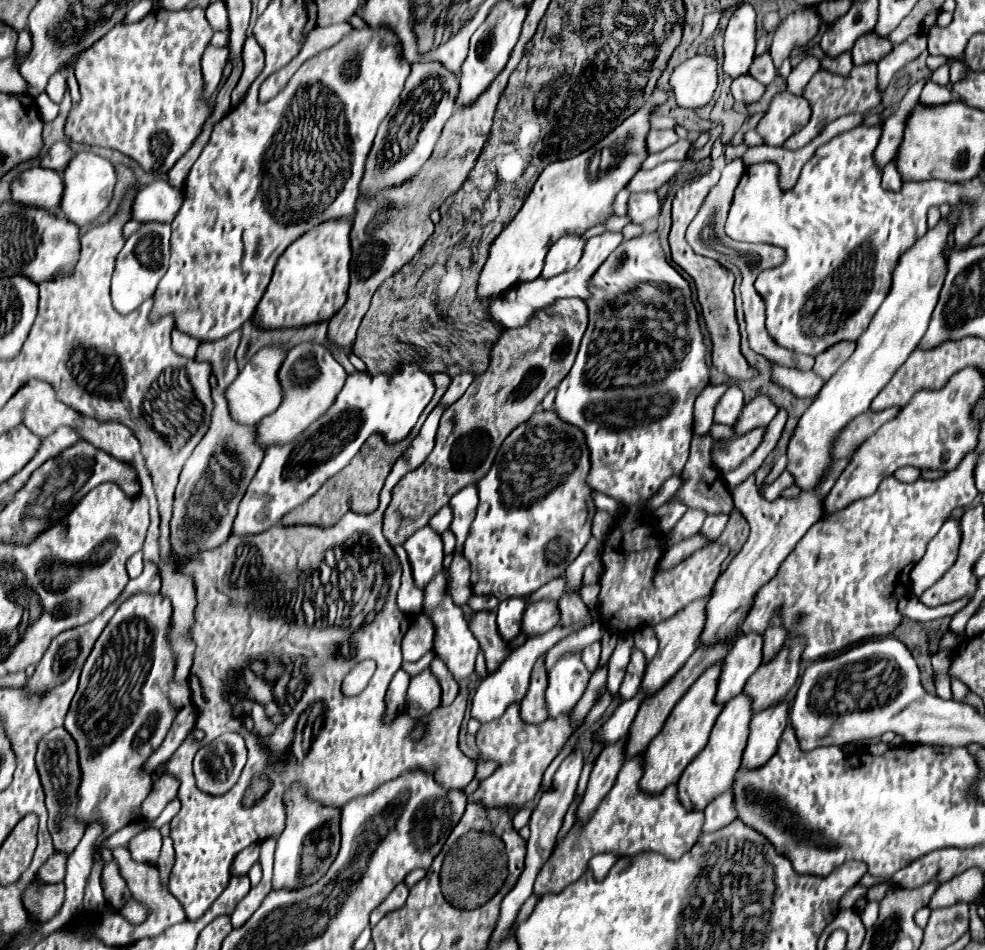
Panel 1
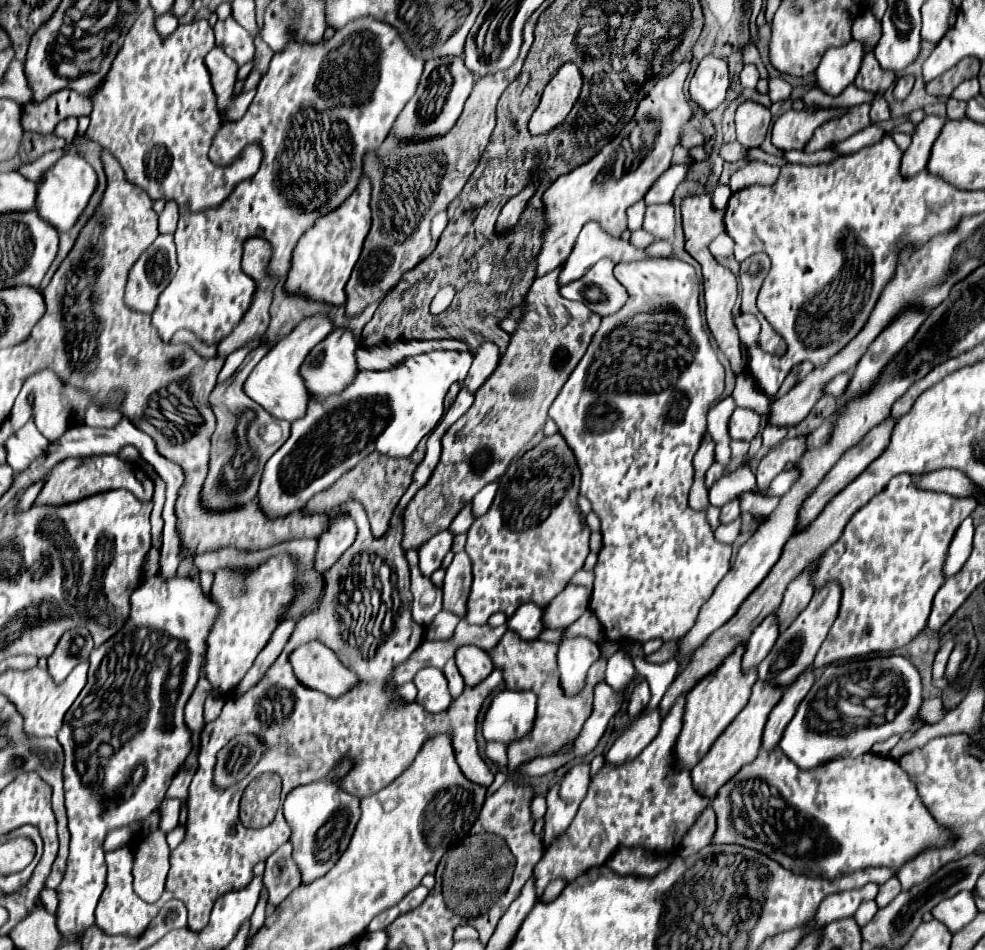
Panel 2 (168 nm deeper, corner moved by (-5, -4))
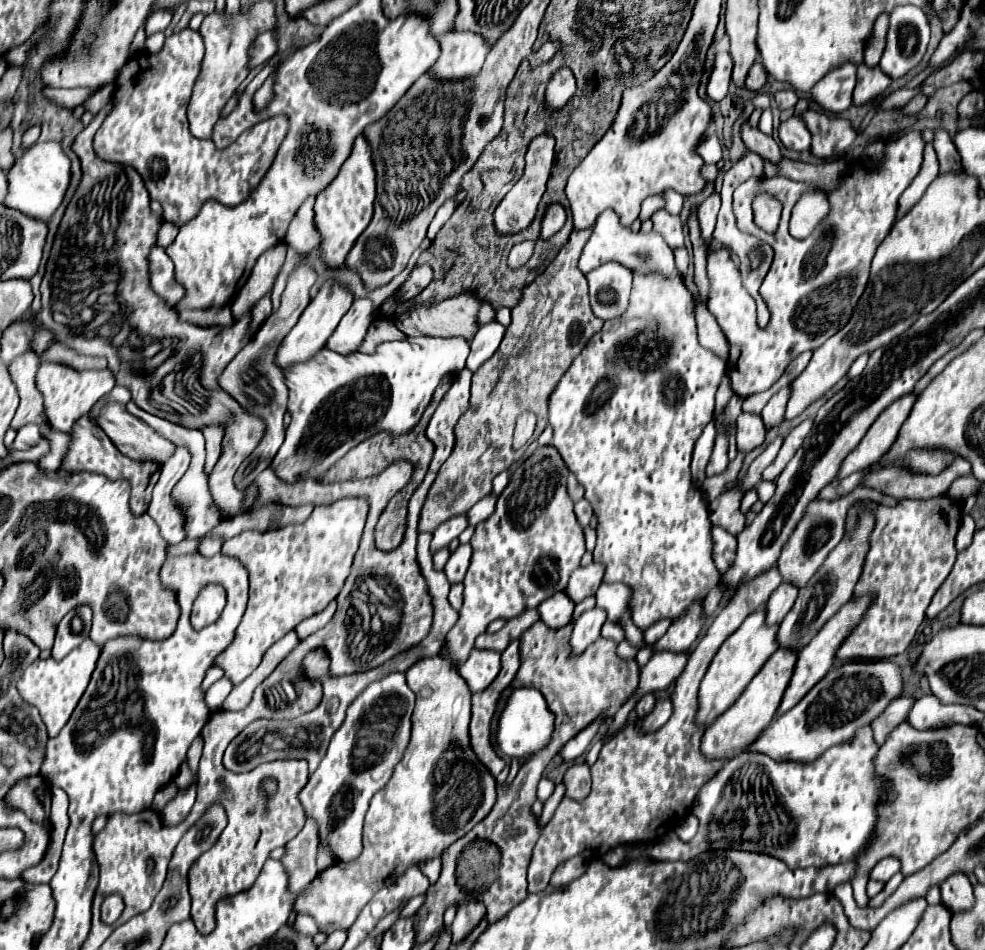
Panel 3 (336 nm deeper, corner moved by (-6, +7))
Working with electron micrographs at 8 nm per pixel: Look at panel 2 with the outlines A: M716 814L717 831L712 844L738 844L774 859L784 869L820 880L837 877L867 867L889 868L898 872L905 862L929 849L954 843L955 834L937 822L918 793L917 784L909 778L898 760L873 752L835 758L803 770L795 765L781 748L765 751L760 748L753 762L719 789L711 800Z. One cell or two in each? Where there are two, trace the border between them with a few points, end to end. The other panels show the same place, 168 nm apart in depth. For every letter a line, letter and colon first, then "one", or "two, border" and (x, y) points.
A: one

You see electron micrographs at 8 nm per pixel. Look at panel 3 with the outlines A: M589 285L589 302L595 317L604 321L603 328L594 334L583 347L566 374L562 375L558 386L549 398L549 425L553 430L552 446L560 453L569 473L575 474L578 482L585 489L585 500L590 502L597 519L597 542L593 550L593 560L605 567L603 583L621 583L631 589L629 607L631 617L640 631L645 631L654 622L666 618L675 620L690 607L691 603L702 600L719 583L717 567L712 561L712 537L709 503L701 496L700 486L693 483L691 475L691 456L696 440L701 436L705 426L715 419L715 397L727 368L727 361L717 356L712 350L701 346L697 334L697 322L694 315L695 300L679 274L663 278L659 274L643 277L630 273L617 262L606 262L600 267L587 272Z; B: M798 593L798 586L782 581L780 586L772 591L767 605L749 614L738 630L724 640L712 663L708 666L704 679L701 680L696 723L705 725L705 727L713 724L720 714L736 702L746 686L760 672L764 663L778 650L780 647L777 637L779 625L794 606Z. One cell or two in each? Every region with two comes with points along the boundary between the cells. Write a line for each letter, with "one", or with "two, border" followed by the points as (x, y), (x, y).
A: two, border (634, 274), (632, 276), (628, 305), (624, 313), (620, 317), (604, 321)
B: two, border (765, 606), (766, 621), (769, 624), (778, 625)

